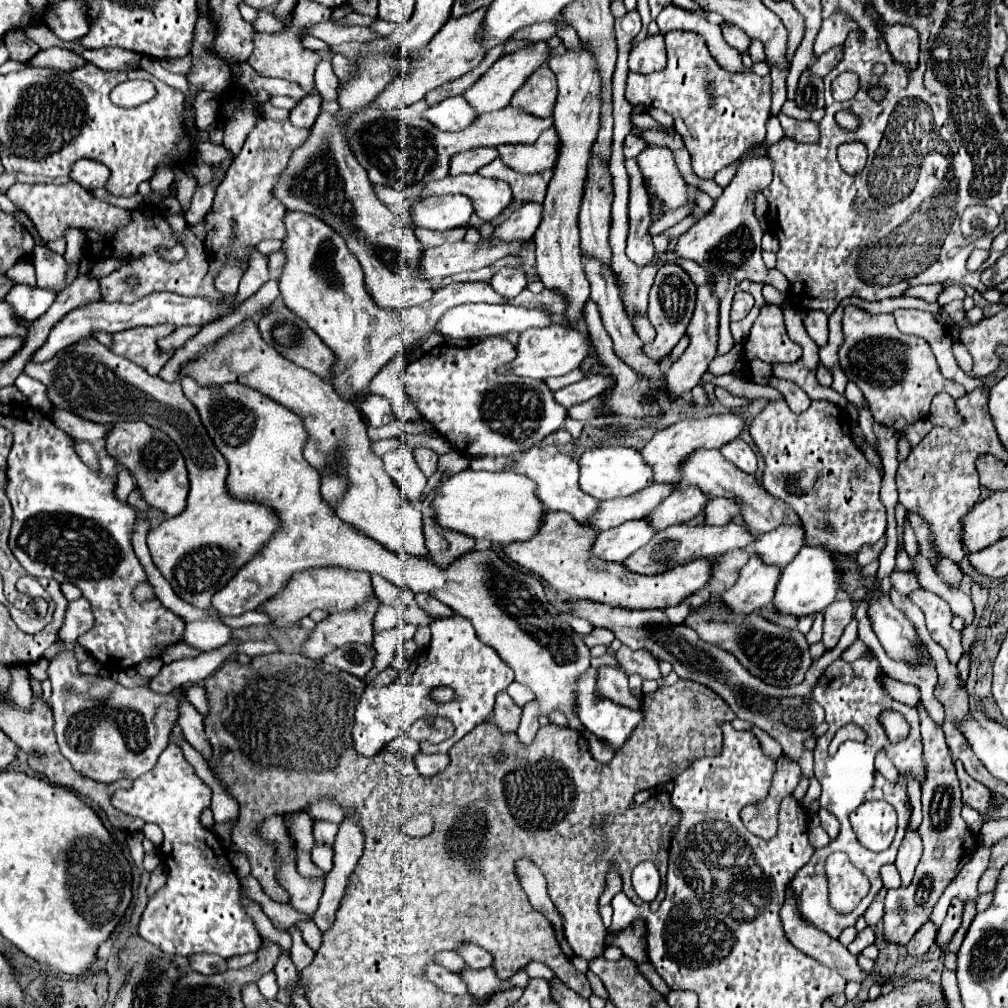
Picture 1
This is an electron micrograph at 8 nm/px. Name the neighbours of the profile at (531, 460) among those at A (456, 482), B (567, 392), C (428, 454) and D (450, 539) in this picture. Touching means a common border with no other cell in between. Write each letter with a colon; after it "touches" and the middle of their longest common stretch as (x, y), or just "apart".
A: touches (533, 481)
B: apart
C: apart
D: apart

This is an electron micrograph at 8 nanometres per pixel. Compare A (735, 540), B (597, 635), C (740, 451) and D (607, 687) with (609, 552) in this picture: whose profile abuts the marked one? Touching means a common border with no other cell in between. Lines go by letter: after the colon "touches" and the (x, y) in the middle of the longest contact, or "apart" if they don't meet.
A: touches (639, 548)
B: apart
C: apart
D: apart

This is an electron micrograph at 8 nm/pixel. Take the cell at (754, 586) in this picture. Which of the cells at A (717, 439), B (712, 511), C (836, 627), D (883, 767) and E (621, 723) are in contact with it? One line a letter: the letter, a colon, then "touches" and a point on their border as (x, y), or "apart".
A: apart
B: apart
C: apart
D: apart
E: apart

